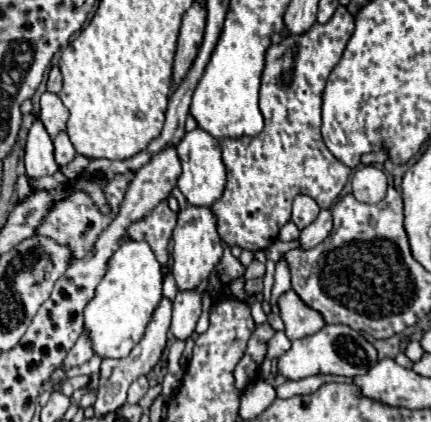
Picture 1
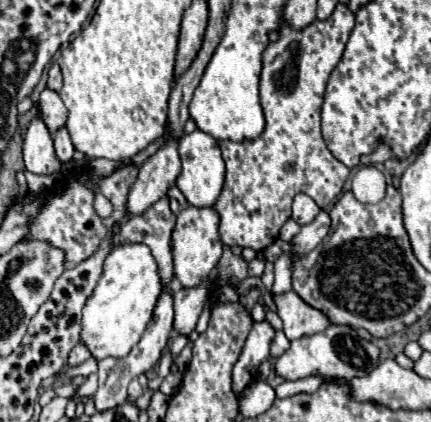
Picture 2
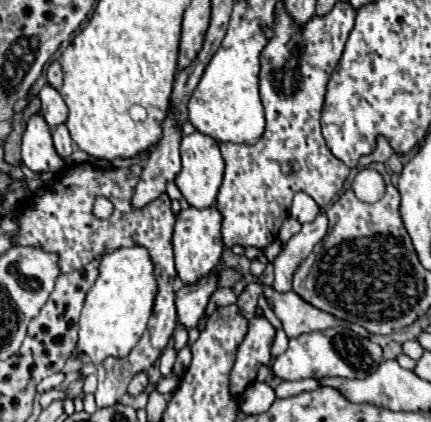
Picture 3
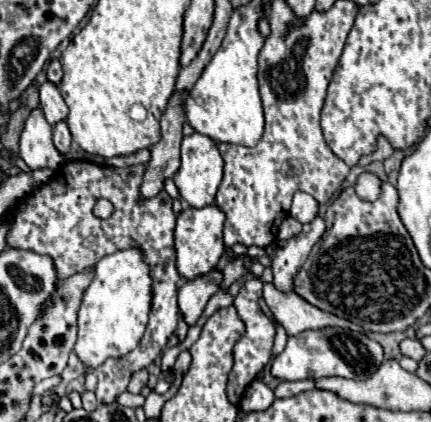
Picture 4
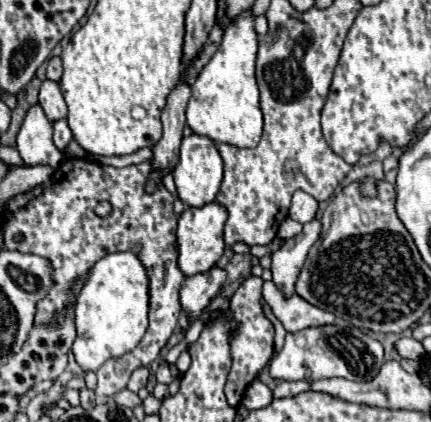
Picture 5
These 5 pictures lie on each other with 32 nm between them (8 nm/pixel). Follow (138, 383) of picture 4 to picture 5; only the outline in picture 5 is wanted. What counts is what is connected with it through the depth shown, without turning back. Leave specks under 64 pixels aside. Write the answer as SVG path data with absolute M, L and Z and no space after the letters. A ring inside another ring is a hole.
M138 368L132 372L132 378L128 382L128 390L130 392L138 392L140 388L144 388L148 382L148 368Z

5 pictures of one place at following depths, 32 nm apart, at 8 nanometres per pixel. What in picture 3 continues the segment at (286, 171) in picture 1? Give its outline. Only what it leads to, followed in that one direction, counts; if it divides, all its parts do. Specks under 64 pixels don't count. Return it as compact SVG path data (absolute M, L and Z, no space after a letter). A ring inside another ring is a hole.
M338 2L324 18L314 16L306 26L296 26L286 14L284 4L276 6L274 38L266 44L260 56L260 100L266 114L266 130L256 144L220 142L226 172L216 198L216 208L222 214L222 242L228 248L240 244L244 248L254 246L264 250L268 244L272 244L278 238L282 222L290 216L290 204L296 192L314 196L316 204L322 208L326 208L334 200L334 196L342 192L344 180L348 178L350 170L328 150L320 132L320 112L330 74L342 56L350 30L354 28L354 16L356 12L348 2Z

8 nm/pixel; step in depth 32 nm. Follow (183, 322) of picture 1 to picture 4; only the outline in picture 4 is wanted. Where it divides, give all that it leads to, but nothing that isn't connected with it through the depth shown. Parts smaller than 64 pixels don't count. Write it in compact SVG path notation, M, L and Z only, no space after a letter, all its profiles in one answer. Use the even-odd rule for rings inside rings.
M212 270L200 278L184 282L184 286L178 290L178 308L188 326L194 326L198 322L210 296L220 288L220 282L222 274L218 270Z

